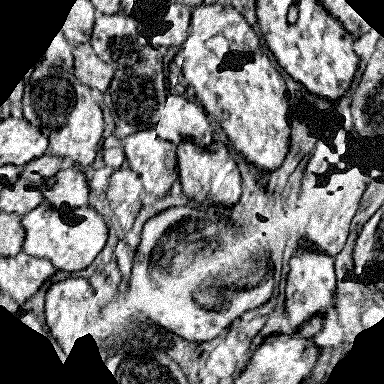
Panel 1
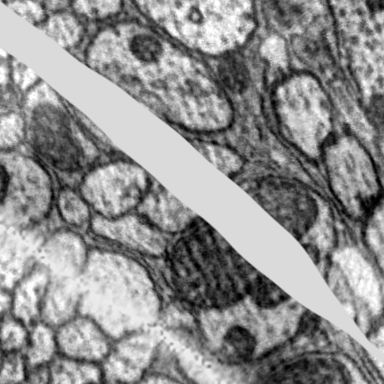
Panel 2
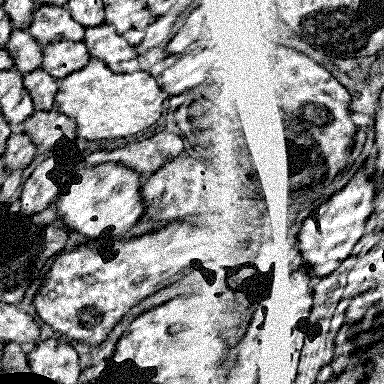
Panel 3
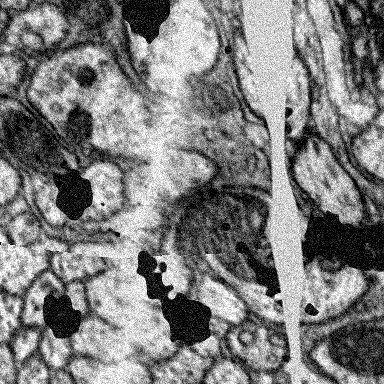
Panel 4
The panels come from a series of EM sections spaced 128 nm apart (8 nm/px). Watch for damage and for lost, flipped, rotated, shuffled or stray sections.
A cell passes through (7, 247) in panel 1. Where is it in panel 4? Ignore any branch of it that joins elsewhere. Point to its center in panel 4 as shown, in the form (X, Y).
(92, 337)

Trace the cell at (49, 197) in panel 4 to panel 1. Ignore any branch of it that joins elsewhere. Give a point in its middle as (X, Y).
(113, 154)

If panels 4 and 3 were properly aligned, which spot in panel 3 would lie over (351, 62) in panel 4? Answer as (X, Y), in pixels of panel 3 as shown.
(358, 314)

